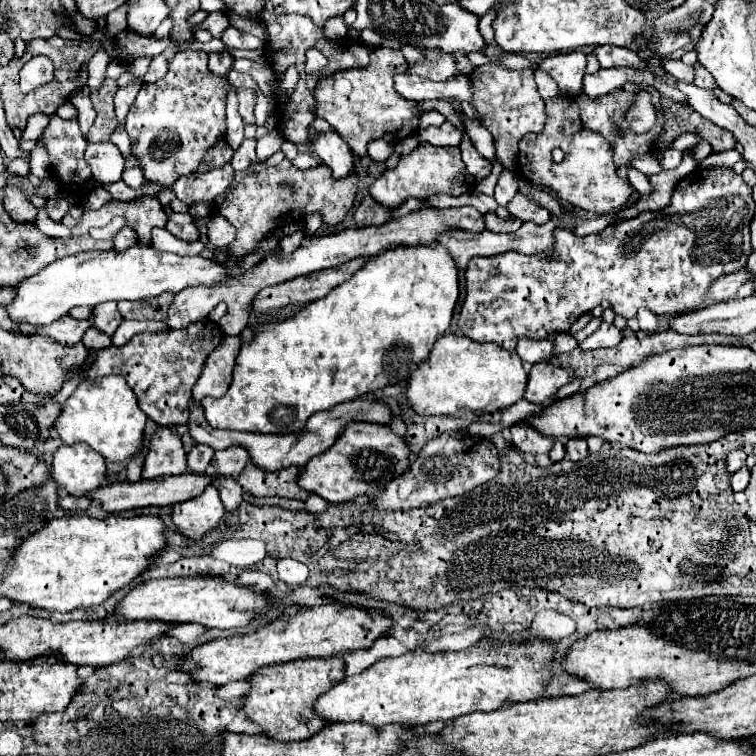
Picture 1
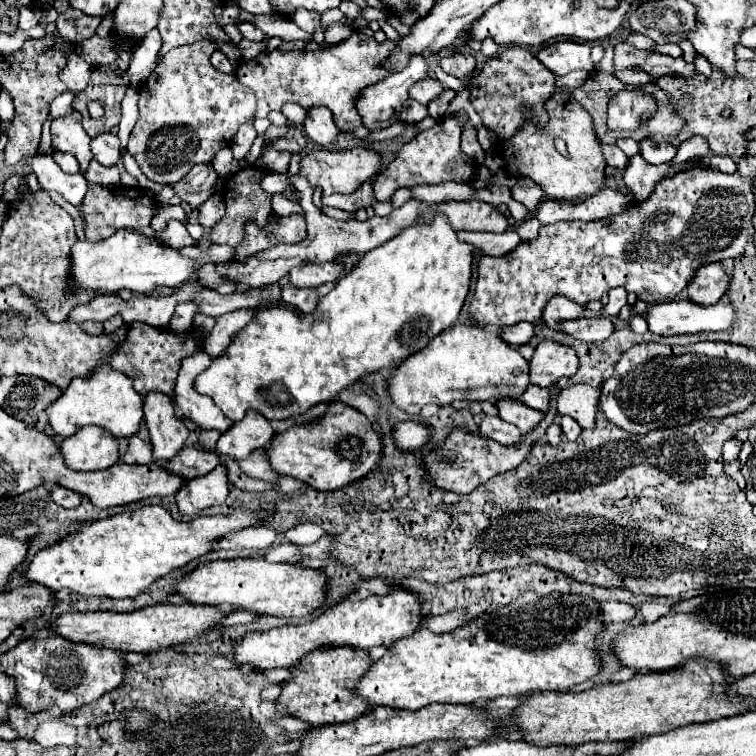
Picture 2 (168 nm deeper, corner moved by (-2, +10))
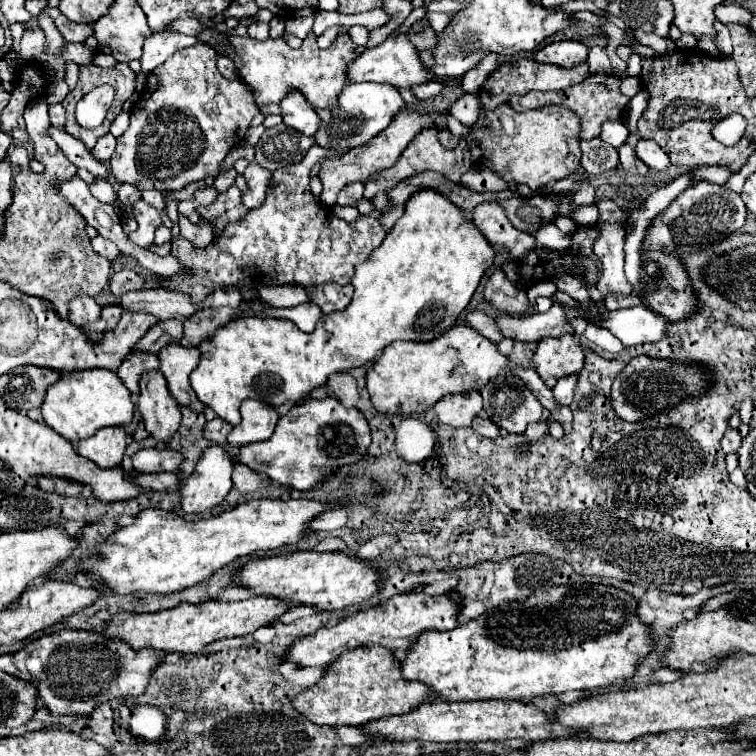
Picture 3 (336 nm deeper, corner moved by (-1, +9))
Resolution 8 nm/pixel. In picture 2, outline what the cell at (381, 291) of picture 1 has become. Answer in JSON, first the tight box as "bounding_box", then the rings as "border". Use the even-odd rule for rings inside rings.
{"bounding_box":[194,211,474,421],"border":[[[436,211],[432,223],[420,219],[418,225],[400,231],[388,243],[362,255],[356,269],[346,273],[336,287],[320,299],[314,313],[300,319],[294,309],[284,305],[260,309],[256,317],[232,337],[226,351],[196,377],[194,389],[200,395],[212,397],[230,421],[242,421],[248,409],[262,413],[270,421],[290,419],[304,415],[318,403],[330,403],[338,391],[366,377],[366,373],[398,365],[424,349],[432,337],[452,327],[470,289],[474,251],[474,245],[462,243],[456,237],[448,217]]]}

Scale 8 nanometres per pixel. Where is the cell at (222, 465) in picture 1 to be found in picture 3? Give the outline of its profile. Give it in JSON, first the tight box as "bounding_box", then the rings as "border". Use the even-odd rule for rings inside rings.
{"bounding_box":[227,400,279,448],"border":[[[257,400],[243,402],[241,416],[243,416],[241,424],[235,426],[231,430],[231,434],[227,436],[227,444],[235,446],[235,448],[269,440],[273,436],[275,424],[279,420],[279,414],[275,408],[271,408],[263,402],[257,402]]]}

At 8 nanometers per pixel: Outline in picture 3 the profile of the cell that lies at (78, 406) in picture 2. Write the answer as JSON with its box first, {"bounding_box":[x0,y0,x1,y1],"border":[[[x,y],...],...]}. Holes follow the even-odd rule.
{"bounding_box":[41,370,133,442],"border":[[[77,370],[61,376],[41,404],[41,414],[47,426],[69,442],[79,442],[105,426],[127,426],[133,420],[133,396],[111,370]]]}

